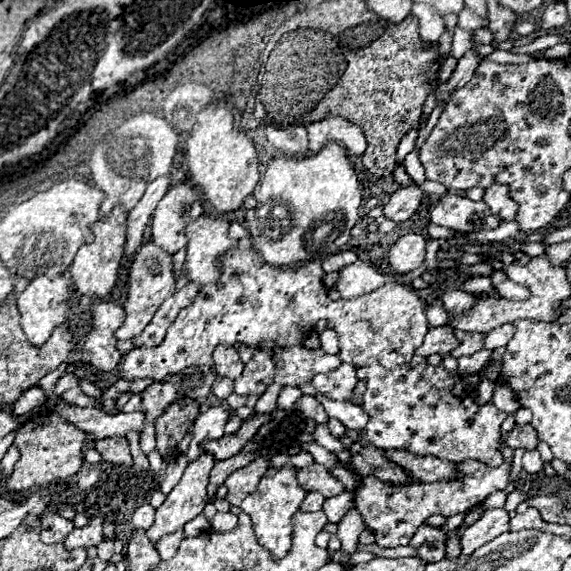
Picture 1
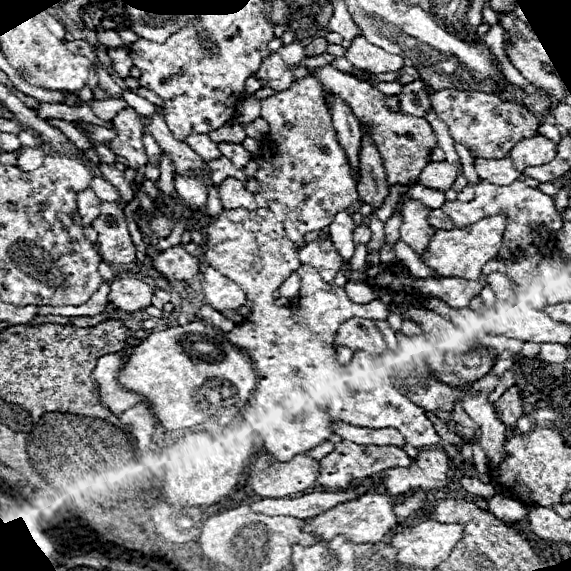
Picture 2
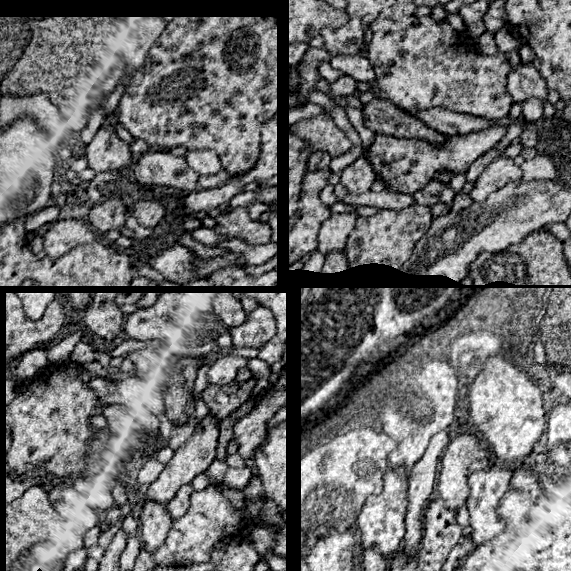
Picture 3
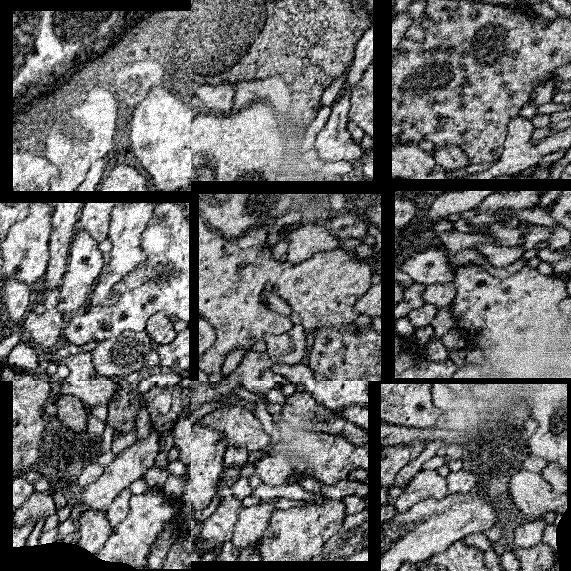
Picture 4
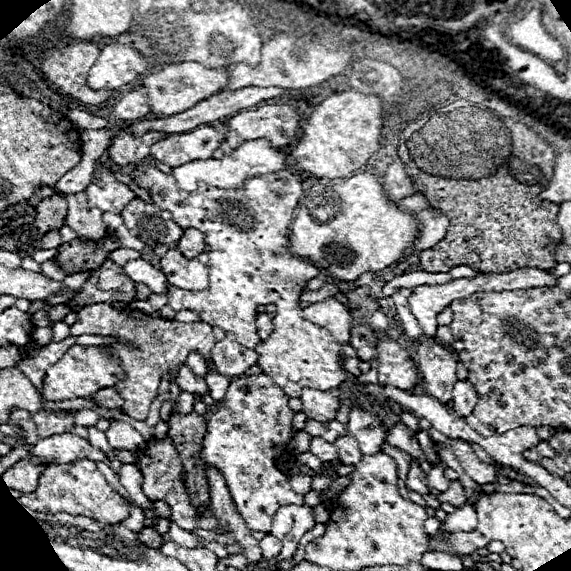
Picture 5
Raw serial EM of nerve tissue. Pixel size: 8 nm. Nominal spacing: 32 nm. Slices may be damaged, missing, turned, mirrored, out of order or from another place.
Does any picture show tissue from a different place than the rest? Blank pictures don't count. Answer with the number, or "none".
none

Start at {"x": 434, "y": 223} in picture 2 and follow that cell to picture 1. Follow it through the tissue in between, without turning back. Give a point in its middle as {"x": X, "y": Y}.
{"x": 314, "y": 502}

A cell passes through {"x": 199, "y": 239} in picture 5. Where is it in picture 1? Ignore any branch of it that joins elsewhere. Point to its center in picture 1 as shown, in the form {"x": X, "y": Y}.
{"x": 228, "y": 364}

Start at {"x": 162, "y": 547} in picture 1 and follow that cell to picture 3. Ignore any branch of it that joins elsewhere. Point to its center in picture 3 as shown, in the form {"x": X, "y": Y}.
{"x": 178, "y": 508}

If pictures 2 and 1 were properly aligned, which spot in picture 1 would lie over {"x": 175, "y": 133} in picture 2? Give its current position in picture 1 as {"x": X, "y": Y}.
{"x": 520, "y": 320}

